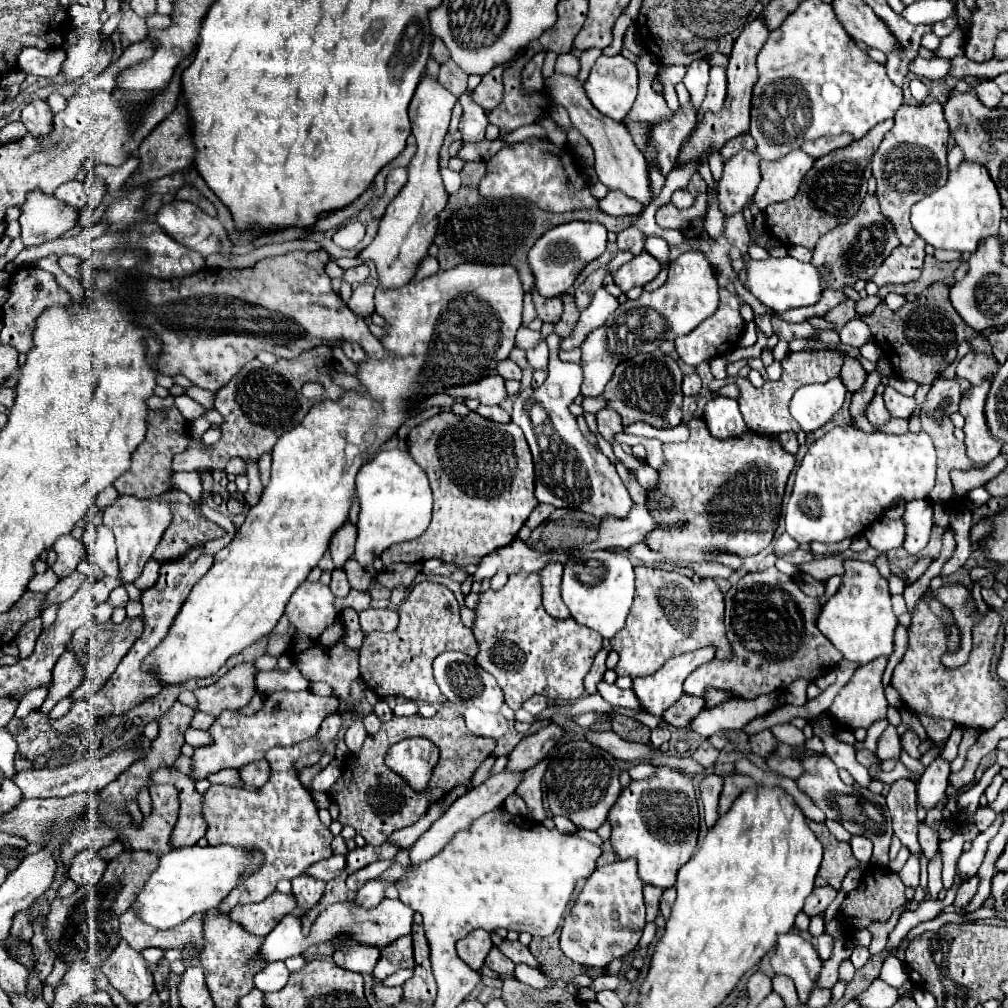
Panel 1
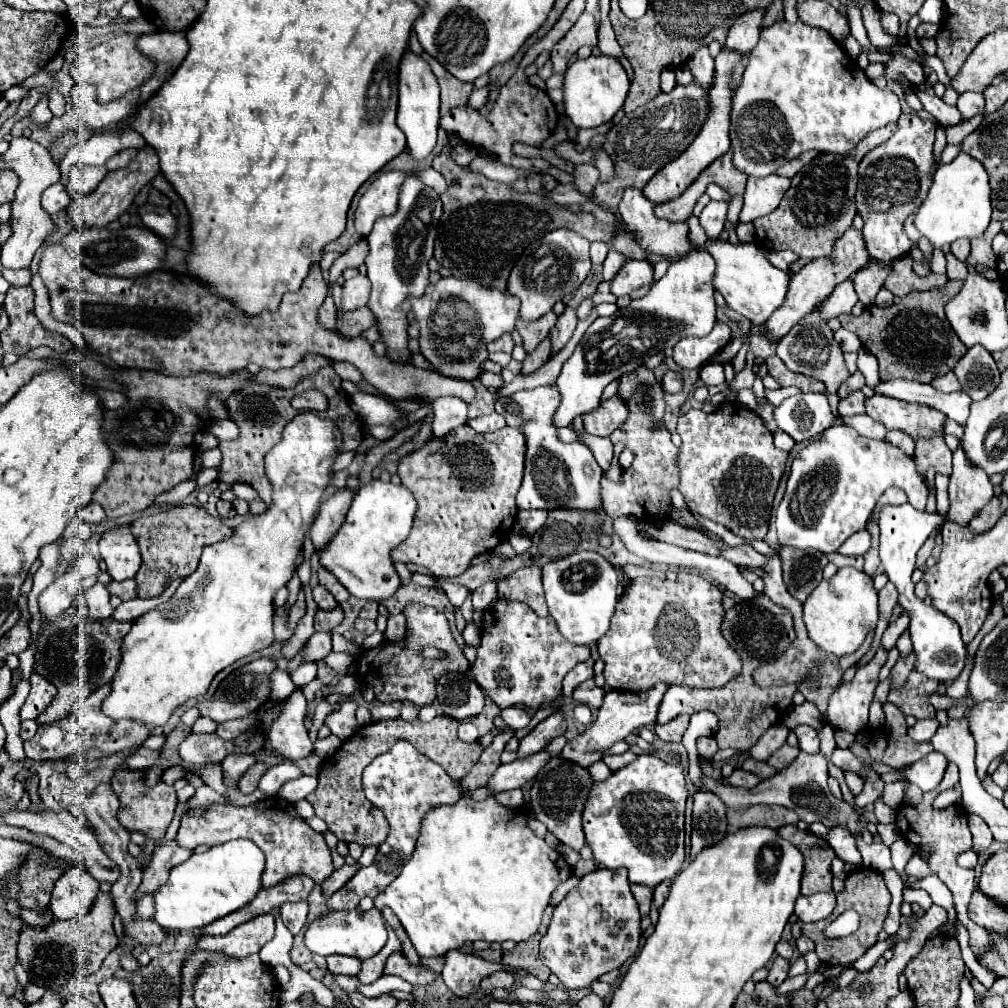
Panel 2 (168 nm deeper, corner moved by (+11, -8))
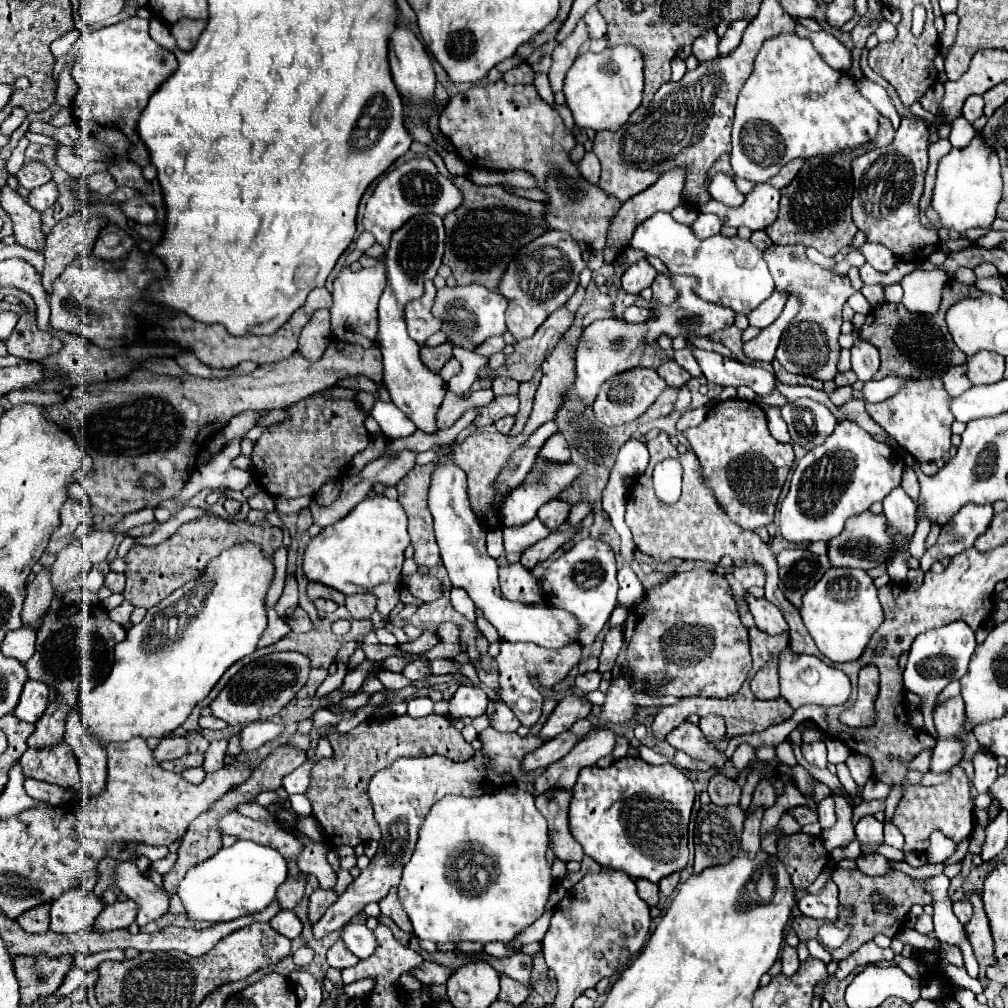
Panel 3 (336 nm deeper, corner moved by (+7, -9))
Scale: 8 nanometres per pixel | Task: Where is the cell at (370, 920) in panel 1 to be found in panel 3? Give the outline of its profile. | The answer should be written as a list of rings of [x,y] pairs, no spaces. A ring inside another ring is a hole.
[[[347,924],[341,938],[345,940],[347,948],[355,952],[357,958],[369,958],[377,944],[373,932],[365,924]]]

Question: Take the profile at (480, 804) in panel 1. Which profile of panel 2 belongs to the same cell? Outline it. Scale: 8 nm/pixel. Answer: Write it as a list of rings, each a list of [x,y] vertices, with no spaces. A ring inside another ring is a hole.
[[[539,751],[537,755],[529,757],[529,759],[515,759],[507,765],[499,765],[497,771],[493,773],[493,777],[487,781],[485,789],[487,791],[511,791],[511,789],[519,789],[523,787],[529,779],[533,779],[537,775],[537,771],[547,763],[549,755],[547,751]]]

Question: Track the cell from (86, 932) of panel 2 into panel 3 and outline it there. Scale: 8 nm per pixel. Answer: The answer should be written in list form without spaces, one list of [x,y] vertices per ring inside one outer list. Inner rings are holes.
[[[25,956],[13,958],[21,1004],[31,1006],[49,994],[55,994],[73,960],[75,956],[65,956],[65,960],[25,960]]]

